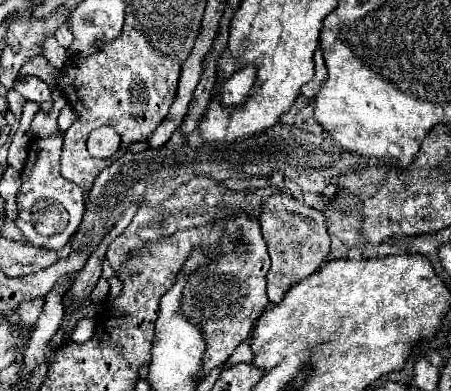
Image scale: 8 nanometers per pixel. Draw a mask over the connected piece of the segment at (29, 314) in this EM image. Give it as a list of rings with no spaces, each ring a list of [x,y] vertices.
[[[35,299],[35,301],[27,301],[27,305],[19,305],[17,313],[19,313],[19,319],[17,319],[17,325],[23,323],[23,325],[35,325],[39,313],[41,313],[41,307],[43,307],[43,299]]]

